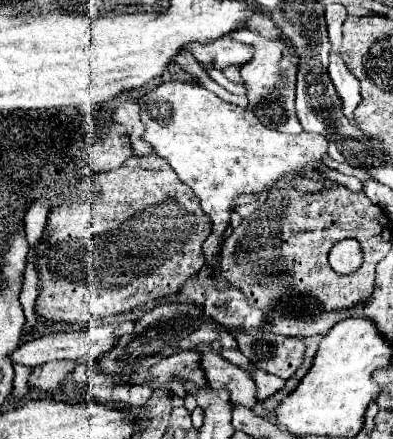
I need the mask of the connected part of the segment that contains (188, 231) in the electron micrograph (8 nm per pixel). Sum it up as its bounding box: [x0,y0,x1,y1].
[35,155,211,325]

